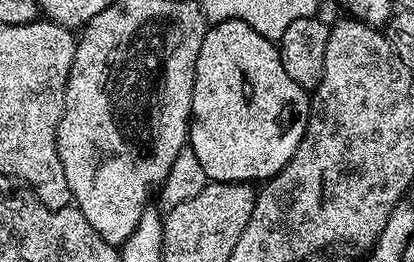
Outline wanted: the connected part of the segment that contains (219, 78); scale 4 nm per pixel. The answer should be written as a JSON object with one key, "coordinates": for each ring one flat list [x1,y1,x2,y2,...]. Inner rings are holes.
{"coordinates":[[242,20,220,21,211,25,208,33,202,38,202,50,198,50,198,62,196,63,196,75,190,80,190,95,192,97,192,114,188,126,188,144,198,154,198,162,202,162,202,168,206,170,209,181,212,182,238,182,239,184,252,184,267,182,280,173,294,158,294,150,298,150,298,142,302,142,304,131,308,125,308,113,310,111,309,89,298,86,290,74,286,74,286,66,282,66,280,49,273,41,263,37,258,30]]}

